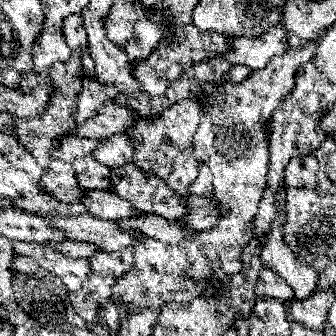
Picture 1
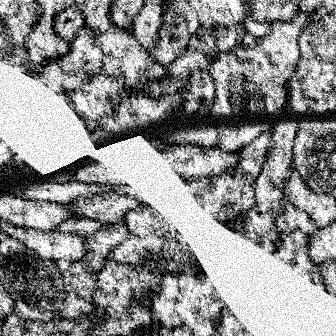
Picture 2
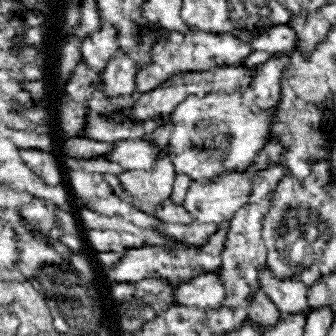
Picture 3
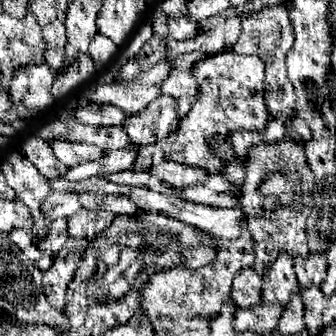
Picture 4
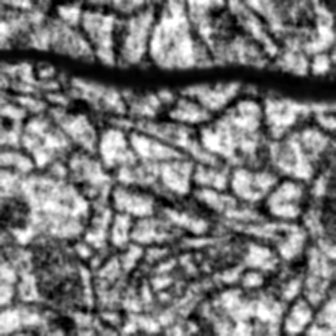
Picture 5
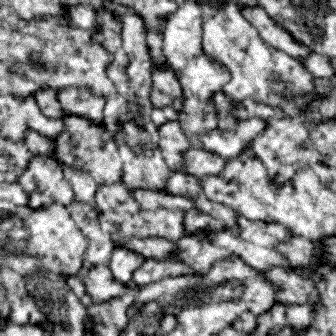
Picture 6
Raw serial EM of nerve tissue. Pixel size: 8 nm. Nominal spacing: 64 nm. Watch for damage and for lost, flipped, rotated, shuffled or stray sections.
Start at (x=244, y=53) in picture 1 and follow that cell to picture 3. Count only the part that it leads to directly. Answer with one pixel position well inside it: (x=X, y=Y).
(x=279, y=39)

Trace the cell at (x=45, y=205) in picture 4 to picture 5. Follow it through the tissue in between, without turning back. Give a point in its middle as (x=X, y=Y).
(x=137, y=204)

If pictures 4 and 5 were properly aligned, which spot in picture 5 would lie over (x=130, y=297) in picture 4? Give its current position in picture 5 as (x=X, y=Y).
(x=177, y=306)

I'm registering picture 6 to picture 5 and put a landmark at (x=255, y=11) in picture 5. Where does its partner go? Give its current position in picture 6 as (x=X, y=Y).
(x=267, y=17)

